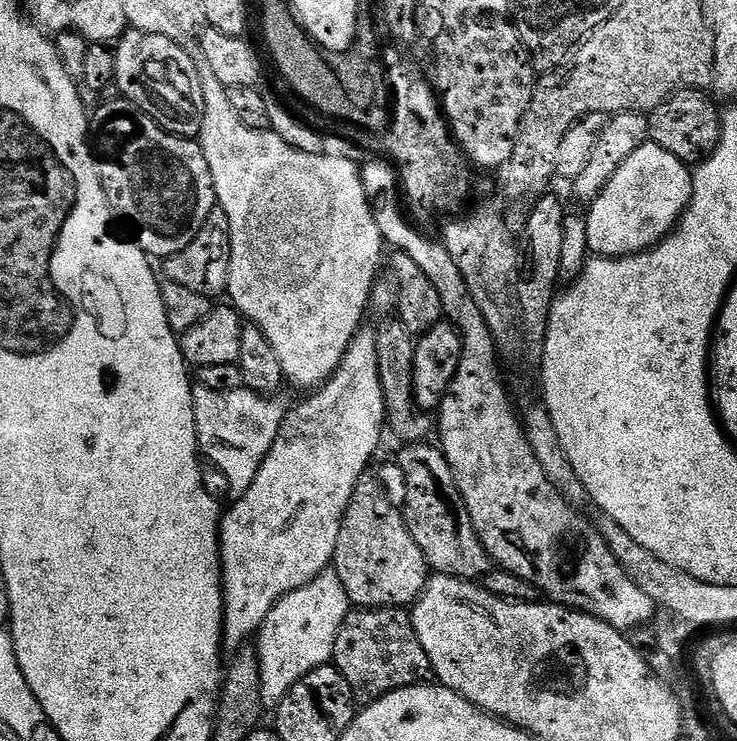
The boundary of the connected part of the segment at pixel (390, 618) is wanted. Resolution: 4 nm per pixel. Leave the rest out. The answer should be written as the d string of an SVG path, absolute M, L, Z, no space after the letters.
M403 608L349 611L338 630L331 663L348 683L353 701L364 706L399 688L423 684L432 672L426 650L422 650L422 642L412 629L412 617Z

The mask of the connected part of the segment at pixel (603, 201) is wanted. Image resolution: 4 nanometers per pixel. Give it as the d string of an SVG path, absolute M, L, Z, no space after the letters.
M649 142L634 150L587 209L589 253L615 258L637 256L656 247L672 233L688 209L692 197L692 173L693 169L685 161L674 158L670 150L662 150L657 144Z

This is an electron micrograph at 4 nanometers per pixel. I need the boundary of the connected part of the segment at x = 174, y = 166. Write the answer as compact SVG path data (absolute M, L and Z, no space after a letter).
M123 98L115 99L106 101L96 113L93 111L88 122L91 147L102 157L102 183L108 211L128 227L127 235L144 251L145 256L173 256L194 242L198 230L213 208L217 207L206 154L195 139L170 134L158 127L137 104L131 104Z

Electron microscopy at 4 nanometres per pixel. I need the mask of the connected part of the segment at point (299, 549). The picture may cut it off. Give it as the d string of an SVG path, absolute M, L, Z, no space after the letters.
M357 332L335 372L309 395L312 396L309 400L302 401L293 412L291 409L285 415L270 446L270 454L260 463L250 490L220 517L220 578L224 592L222 640L232 650L239 649L243 640L251 641L259 633L266 614L270 614L281 598L304 588L332 563L344 511L352 500L358 478L365 475L367 468L364 467L371 462L380 444L380 431L386 428L375 342L372 332Z

